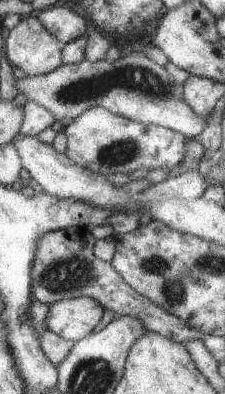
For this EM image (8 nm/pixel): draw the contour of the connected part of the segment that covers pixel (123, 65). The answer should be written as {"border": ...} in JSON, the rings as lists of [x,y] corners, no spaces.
{"border":[[[131,50],[125,51],[115,62],[82,60],[77,64],[60,66],[48,74],[16,78],[16,86],[27,101],[38,102],[59,122],[76,119],[90,108],[102,107],[114,115],[142,124],[159,125],[187,138],[199,138],[208,124],[207,118],[196,116],[183,100],[182,83],[172,84],[164,67],[150,56]]]}

